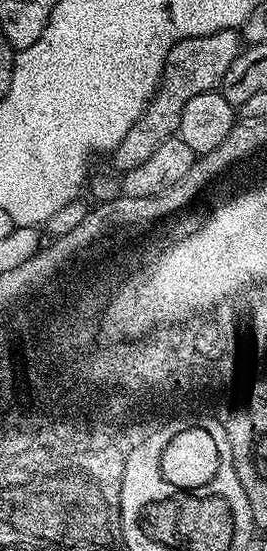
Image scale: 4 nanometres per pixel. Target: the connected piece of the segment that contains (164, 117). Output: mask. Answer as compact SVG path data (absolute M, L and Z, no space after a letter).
M238 29L218 30L205 36L181 40L169 52L163 65L163 75L159 77L159 89L151 97L145 112L129 128L129 132L114 151L113 158L119 168L130 168L141 164L151 155L161 142L172 137L181 124L181 111L185 104L193 100L193 96L201 96L201 92L219 90L225 72L241 51L241 34Z

